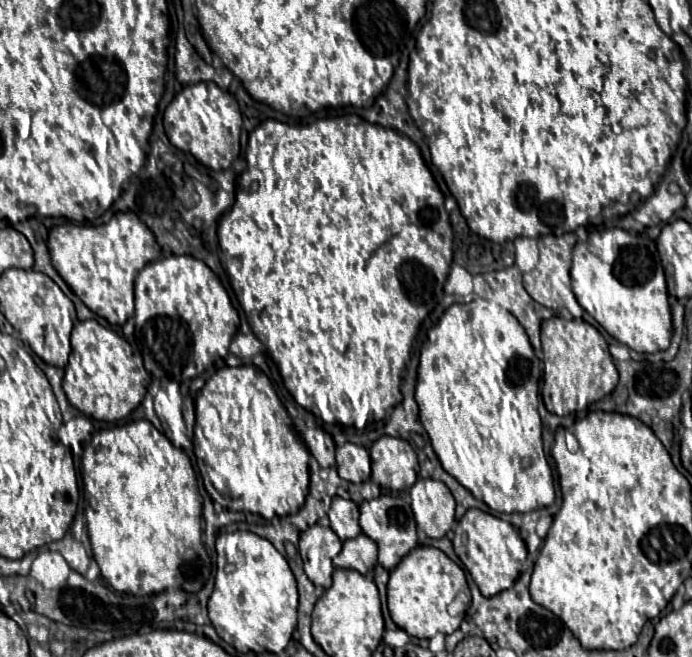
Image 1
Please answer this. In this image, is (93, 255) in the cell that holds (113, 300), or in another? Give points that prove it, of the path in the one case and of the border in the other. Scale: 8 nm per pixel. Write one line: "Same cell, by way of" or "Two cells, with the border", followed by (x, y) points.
Same cell, by way of (95, 279)

